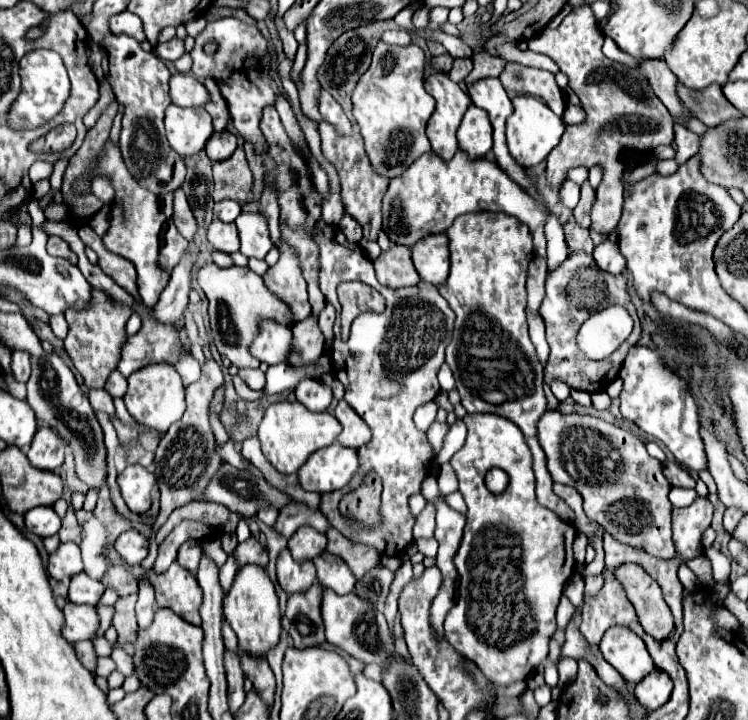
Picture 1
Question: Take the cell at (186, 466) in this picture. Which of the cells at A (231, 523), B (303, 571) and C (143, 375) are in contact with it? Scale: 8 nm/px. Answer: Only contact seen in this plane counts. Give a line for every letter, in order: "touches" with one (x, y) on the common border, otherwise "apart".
A: touches (189, 503)
B: apart
C: touches (182, 414)

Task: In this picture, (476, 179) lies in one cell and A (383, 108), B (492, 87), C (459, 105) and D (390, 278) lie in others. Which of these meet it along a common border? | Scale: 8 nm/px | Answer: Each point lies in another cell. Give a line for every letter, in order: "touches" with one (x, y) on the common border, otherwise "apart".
A: touches (410, 164)
B: touches (505, 172)
C: touches (441, 157)
D: touches (401, 244)

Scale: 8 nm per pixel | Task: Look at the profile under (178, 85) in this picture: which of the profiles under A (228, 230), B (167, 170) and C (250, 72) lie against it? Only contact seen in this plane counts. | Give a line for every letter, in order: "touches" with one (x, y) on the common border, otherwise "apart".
A: apart
B: touches (168, 89)
C: touches (196, 76)

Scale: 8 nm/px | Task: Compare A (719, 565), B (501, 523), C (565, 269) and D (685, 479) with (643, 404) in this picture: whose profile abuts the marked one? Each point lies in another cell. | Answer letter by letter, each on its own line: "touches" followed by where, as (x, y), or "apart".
A: apart
B: apart
C: touches (624, 358)
D: touches (680, 464)

